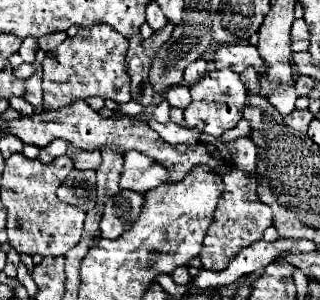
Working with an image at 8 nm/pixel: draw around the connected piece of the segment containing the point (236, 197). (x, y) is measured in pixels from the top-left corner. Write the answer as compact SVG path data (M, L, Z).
M232 167L224 171L224 197L216 207L216 217L204 237L204 249L200 251L202 267L210 271L222 271L228 263L238 255L238 249L252 245L254 241L262 239L266 227L272 225L272 211L264 205L256 195L256 177Z

